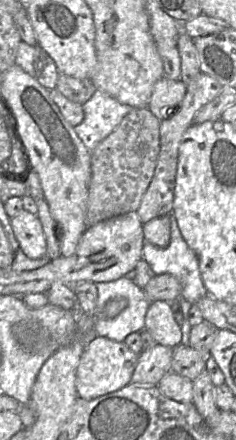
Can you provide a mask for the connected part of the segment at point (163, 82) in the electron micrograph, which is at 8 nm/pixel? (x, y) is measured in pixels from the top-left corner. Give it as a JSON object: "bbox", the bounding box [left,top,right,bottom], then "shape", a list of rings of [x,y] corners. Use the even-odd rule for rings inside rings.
{"bbox":[147,77,186,121],"shape":[[[162,77],[154,86],[147,108],[159,121],[171,117],[180,107],[186,85],[182,80],[170,80]]]}

